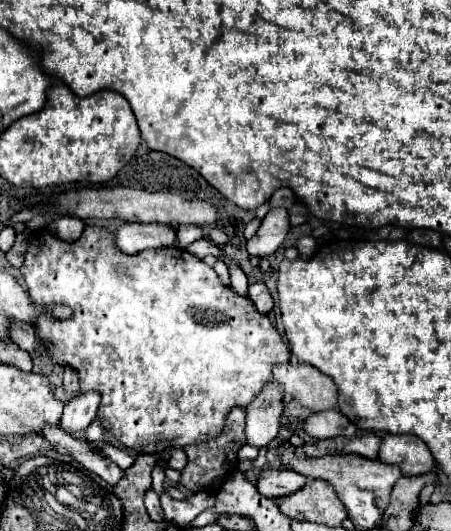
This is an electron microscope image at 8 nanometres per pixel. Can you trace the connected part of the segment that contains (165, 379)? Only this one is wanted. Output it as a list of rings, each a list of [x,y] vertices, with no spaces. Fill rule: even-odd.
[[[86,226],[82,236],[74,242],[64,242],[56,234],[50,234],[46,228],[26,234],[28,250],[24,254],[24,264],[22,264],[20,272],[22,272],[22,276],[28,284],[28,294],[32,298],[32,304],[44,308],[44,312],[40,312],[40,316],[36,318],[38,336],[42,338],[42,342],[46,346],[46,352],[52,358],[54,364],[70,366],[78,372],[78,378],[80,378],[78,382],[80,382],[80,392],[82,394],[86,394],[86,392],[98,392],[100,394],[102,402],[98,406],[98,420],[126,448],[132,448],[140,454],[160,454],[168,448],[176,448],[176,446],[184,448],[188,444],[208,442],[208,440],[212,440],[220,434],[220,430],[224,428],[224,420],[234,406],[246,408],[254,400],[254,396],[262,390],[262,386],[266,382],[272,382],[272,366],[280,364],[280,362],[288,362],[290,360],[290,350],[282,342],[282,336],[270,324],[270,320],[264,314],[256,312],[252,300],[246,298],[246,296],[236,294],[232,288],[226,288],[220,282],[218,274],[206,262],[196,258],[194,254],[190,254],[186,250],[178,250],[178,248],[158,248],[158,250],[144,250],[144,252],[128,256],[128,254],[118,250],[114,240],[116,240],[114,232],[110,232],[106,228],[100,228],[100,226]],[[52,304],[70,306],[72,308],[72,318],[68,318],[68,320],[52,318],[46,312],[48,306],[52,306]]]

